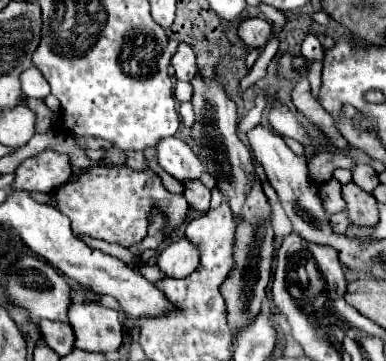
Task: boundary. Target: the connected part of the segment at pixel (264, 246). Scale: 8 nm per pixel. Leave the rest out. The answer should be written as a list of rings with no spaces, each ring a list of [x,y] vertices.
[[[199,70],[193,80],[193,112],[195,112],[195,124],[191,128],[191,138],[195,142],[201,142],[203,148],[207,150],[207,158],[203,160],[207,172],[215,178],[219,192],[225,196],[231,212],[235,214],[235,222],[237,222],[237,232],[235,232],[235,250],[233,250],[233,268],[227,276],[227,280],[221,284],[221,296],[225,298],[225,306],[227,306],[227,324],[233,332],[233,336],[237,336],[239,332],[243,332],[259,314],[263,308],[263,300],[265,300],[265,290],[269,284],[269,274],[271,274],[271,262],[273,262],[273,224],[271,224],[271,206],[269,200],[261,188],[261,182],[257,180],[255,172],[253,172],[253,164],[251,164],[251,154],[247,150],[247,146],[239,140],[237,136],[237,106],[231,100],[231,96],[227,94],[221,76],[217,76],[215,72],[209,76],[209,80],[203,76],[203,72]]]

